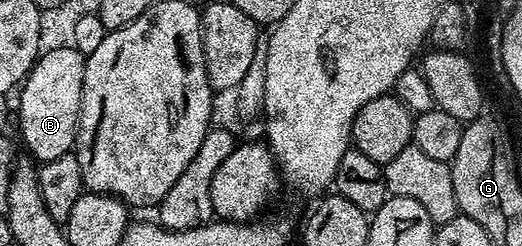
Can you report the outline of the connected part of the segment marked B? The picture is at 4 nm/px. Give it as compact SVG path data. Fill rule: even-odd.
M73 45L45 49L19 87L20 138L37 163L73 153L84 91L84 60L85 55Z

